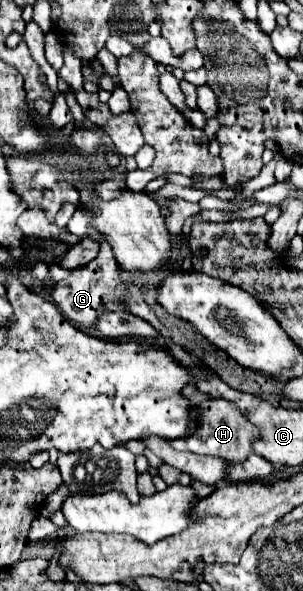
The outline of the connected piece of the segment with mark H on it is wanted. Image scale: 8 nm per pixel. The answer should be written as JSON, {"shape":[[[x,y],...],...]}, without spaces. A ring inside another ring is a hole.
{"shape":[[[205,400],[197,412],[193,412],[199,420],[199,426],[195,434],[181,440],[171,440],[173,448],[193,452],[193,454],[207,454],[207,456],[219,456],[227,462],[243,462],[253,452],[253,440],[257,440],[257,428],[245,420],[245,416],[239,412],[239,408],[229,400]]]}

